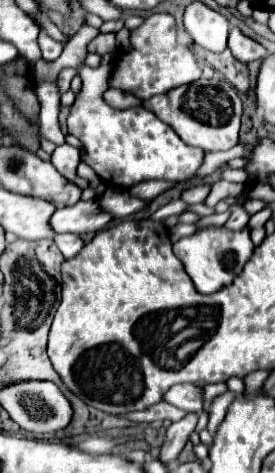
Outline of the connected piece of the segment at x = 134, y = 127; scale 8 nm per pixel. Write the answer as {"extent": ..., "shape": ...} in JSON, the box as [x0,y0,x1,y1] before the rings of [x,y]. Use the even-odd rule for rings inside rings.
{"extent":[68,51,204,189],"shape":[[[116,51],[106,53],[102,57],[102,65],[96,69],[86,65],[78,69],[78,75],[82,77],[82,91],[72,105],[68,133],[84,143],[84,163],[88,163],[104,183],[124,189],[146,179],[182,181],[192,177],[204,161],[204,151],[200,151],[200,147],[186,145],[172,127],[162,123],[152,111],[144,107],[122,111],[104,103],[102,93],[108,89],[108,75],[114,55]]]}

